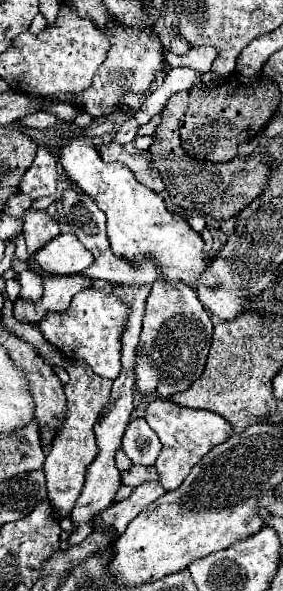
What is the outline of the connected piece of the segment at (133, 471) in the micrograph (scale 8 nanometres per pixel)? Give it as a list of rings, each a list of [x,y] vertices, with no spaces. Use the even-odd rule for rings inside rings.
[[[131,467],[127,473],[123,473],[123,483],[131,487],[139,487],[149,481],[157,481],[159,475],[155,467]]]

